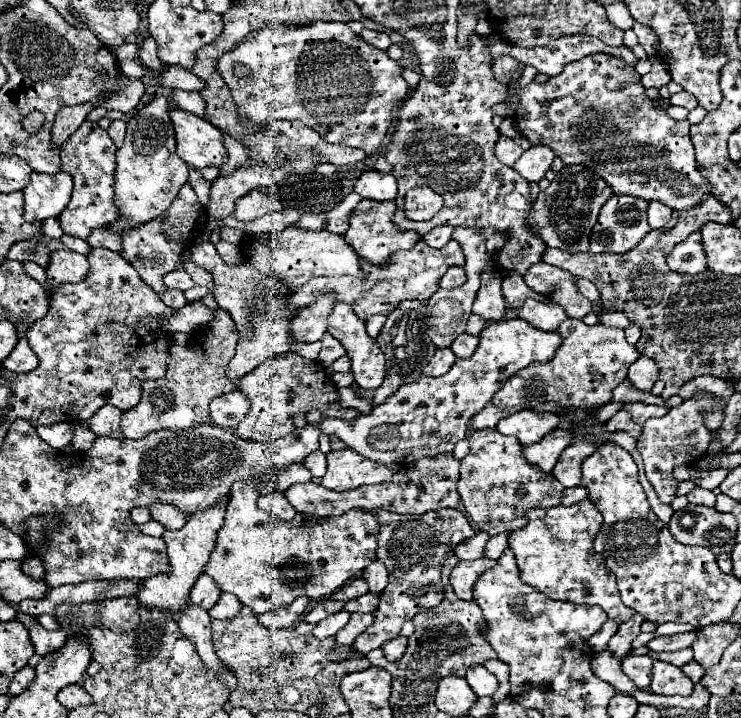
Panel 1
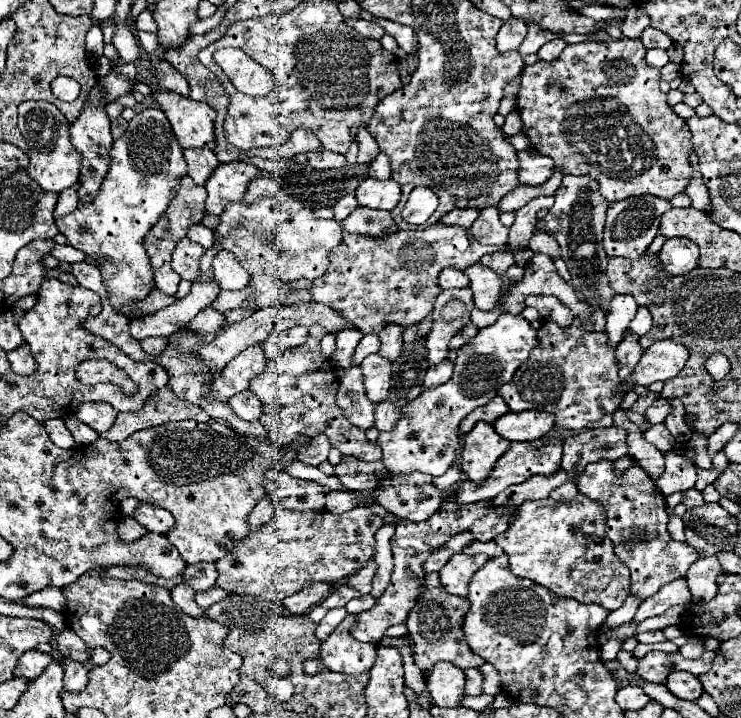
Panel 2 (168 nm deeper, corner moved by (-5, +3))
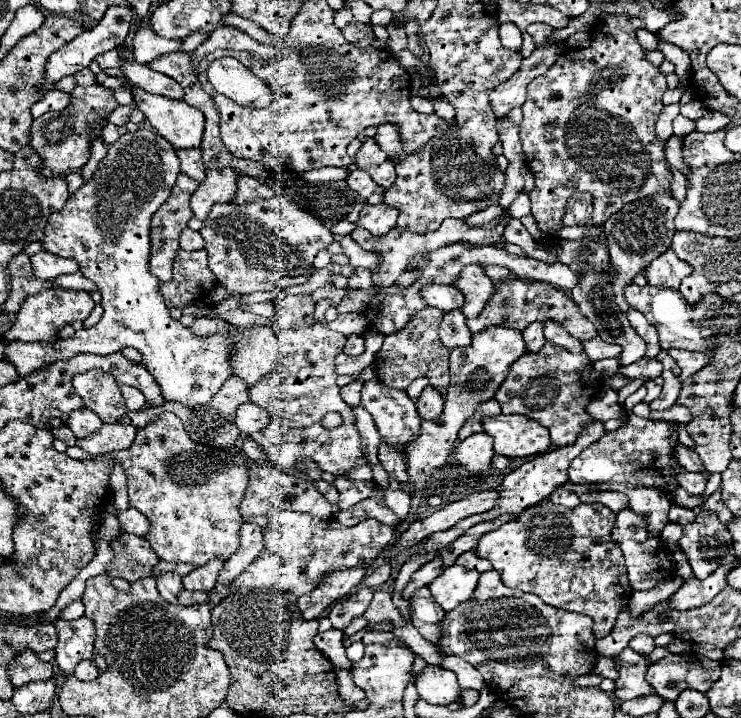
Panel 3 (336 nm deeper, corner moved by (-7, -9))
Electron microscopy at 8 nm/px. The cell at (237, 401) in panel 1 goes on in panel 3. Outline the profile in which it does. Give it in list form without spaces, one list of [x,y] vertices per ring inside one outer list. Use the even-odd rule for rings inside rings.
[[[246,402],[236,410],[236,426],[242,434],[258,432],[268,426],[268,412],[264,412],[260,406],[252,402]]]

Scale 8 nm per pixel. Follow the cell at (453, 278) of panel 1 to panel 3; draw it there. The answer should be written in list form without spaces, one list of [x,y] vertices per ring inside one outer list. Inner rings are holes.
[[[422,286],[420,296],[428,306],[438,308],[442,312],[460,308],[464,302],[464,296],[456,286]]]

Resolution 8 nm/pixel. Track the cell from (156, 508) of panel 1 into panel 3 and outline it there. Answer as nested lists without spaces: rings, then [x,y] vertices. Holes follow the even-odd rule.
[[[128,508],[128,510],[120,512],[118,520],[120,520],[120,528],[124,532],[138,534],[138,536],[144,536],[148,532],[148,528],[150,528],[150,522],[146,520],[146,516],[142,516],[136,508]]]

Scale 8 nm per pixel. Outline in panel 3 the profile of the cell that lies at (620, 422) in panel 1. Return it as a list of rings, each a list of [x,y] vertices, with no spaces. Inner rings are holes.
[[[666,356],[664,358],[664,374],[662,374],[662,378],[664,378],[664,386],[662,386],[662,394],[654,400],[654,402],[650,402],[650,408],[652,410],[666,410],[668,406],[672,406],[672,404],[676,404],[676,400],[678,400],[678,394],[680,394],[680,388],[682,388],[682,382],[672,374],[672,366],[676,364],[670,356]]]

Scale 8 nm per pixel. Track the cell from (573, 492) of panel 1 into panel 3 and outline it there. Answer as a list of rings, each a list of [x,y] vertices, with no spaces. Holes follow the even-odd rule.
[[[566,488],[554,490],[552,496],[550,496],[550,500],[552,500],[554,504],[562,504],[562,506],[566,506],[566,508],[574,508],[574,506],[580,504],[578,494],[576,494],[576,492],[570,492],[570,490],[566,490]]]

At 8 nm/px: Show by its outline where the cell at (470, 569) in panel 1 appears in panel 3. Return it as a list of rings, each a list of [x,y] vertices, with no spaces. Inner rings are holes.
[[[452,564],[450,568],[446,568],[442,572],[442,576],[438,576],[428,588],[432,592],[432,596],[436,598],[436,602],[446,610],[454,610],[458,604],[470,600],[470,596],[474,594],[476,582],[478,582],[478,572],[462,568]]]

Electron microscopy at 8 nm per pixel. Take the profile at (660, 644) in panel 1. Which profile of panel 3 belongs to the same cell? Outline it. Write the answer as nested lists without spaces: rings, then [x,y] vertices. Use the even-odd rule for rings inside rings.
[[[646,634],[634,636],[634,640],[630,640],[630,648],[640,654],[650,654],[654,650],[654,640],[652,636],[646,636]]]

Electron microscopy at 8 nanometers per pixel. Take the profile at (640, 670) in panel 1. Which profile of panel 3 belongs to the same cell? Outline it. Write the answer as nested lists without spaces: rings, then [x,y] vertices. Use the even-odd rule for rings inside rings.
[[[668,654],[666,658],[648,666],[646,682],[664,700],[676,700],[680,692],[692,688],[708,692],[720,678],[722,662],[714,662],[698,654]]]

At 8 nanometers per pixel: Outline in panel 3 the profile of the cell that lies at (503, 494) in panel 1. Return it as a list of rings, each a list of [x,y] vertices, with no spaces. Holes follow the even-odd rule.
[[[486,432],[468,436],[466,440],[456,444],[454,458],[462,464],[470,474],[480,474],[490,470],[494,450],[492,450],[492,436]]]

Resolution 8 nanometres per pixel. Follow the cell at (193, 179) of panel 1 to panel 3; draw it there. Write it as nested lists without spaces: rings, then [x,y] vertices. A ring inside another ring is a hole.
[[[180,148],[176,150],[178,158],[180,158],[180,166],[182,172],[186,172],[188,176],[192,176],[196,182],[202,182],[202,178],[206,176],[206,166],[202,164],[202,152],[200,148]]]

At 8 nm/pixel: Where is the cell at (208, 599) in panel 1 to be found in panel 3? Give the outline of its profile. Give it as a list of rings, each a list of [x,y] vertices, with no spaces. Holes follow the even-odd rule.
[[[210,560],[210,564],[204,564],[202,568],[194,568],[188,576],[182,578],[184,588],[186,590],[200,590],[200,592],[212,590],[222,566],[224,566],[222,560]]]

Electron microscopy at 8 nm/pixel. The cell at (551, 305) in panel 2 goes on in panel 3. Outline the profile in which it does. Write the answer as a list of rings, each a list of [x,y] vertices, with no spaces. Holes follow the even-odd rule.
[[[550,320],[550,322],[544,324],[544,328],[546,328],[544,338],[546,338],[548,342],[558,344],[558,346],[562,346],[562,348],[574,352],[574,354],[580,354],[580,352],[582,352],[582,342],[576,340],[574,336],[570,336],[570,334],[560,326],[560,324],[556,324],[556,322]]]

